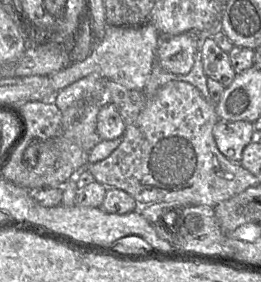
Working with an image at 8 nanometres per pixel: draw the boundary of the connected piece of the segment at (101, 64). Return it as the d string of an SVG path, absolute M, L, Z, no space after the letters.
M146 22L140 26L107 25L102 39L96 40L96 43L88 57L82 61L72 62L66 68L52 75L48 75L50 84L53 90L58 93L66 86L85 76L90 74L98 74L100 77L110 79L127 89L142 91L152 70L155 52L158 46L158 35L159 33L156 28L149 22Z

